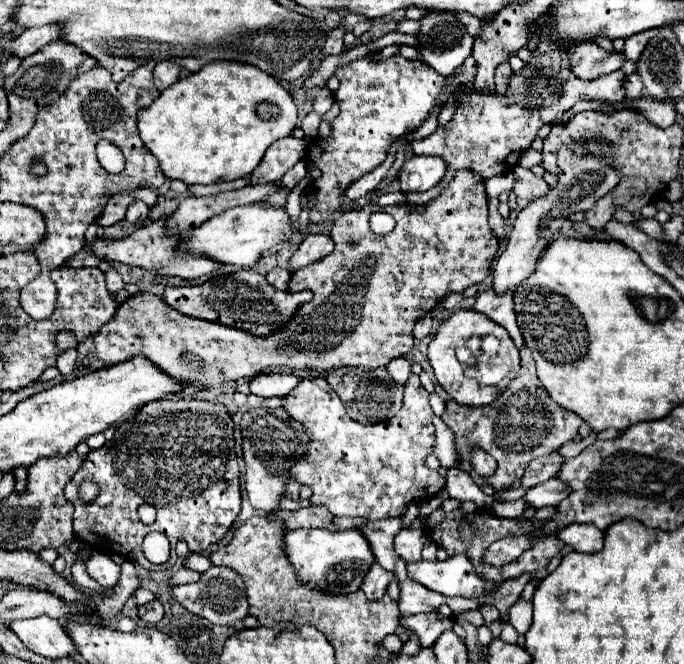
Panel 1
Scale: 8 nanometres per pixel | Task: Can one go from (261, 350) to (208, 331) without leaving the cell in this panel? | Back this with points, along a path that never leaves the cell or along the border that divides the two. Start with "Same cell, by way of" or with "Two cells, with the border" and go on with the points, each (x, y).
Same cell, by way of (247, 343)

